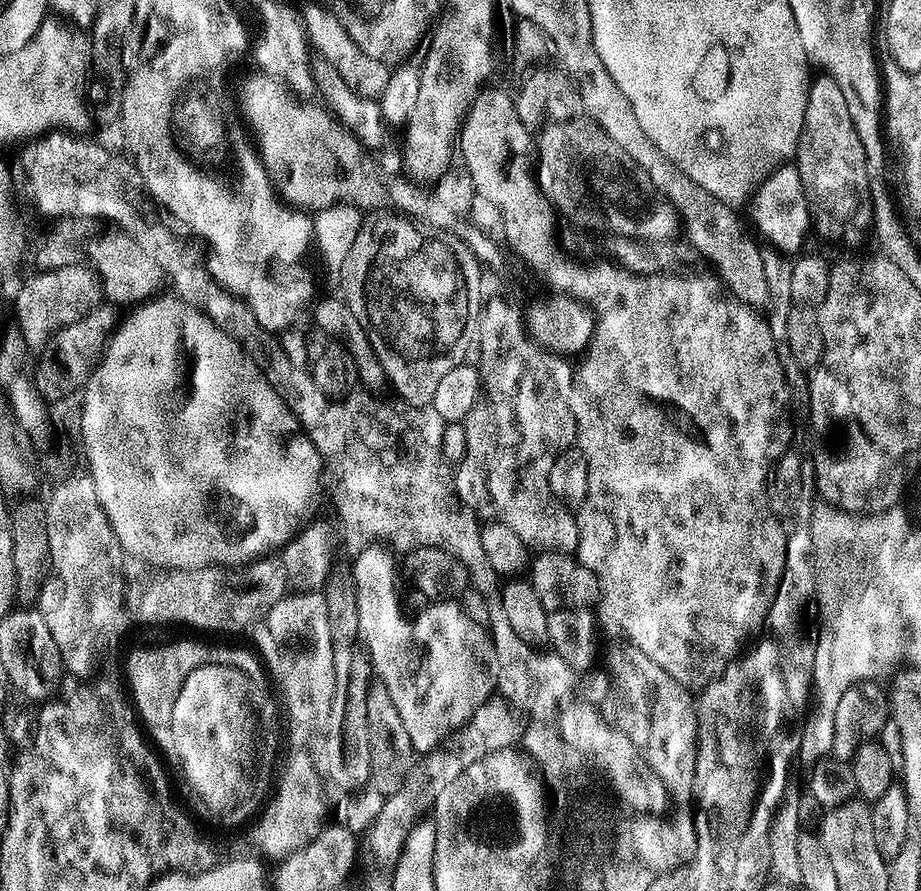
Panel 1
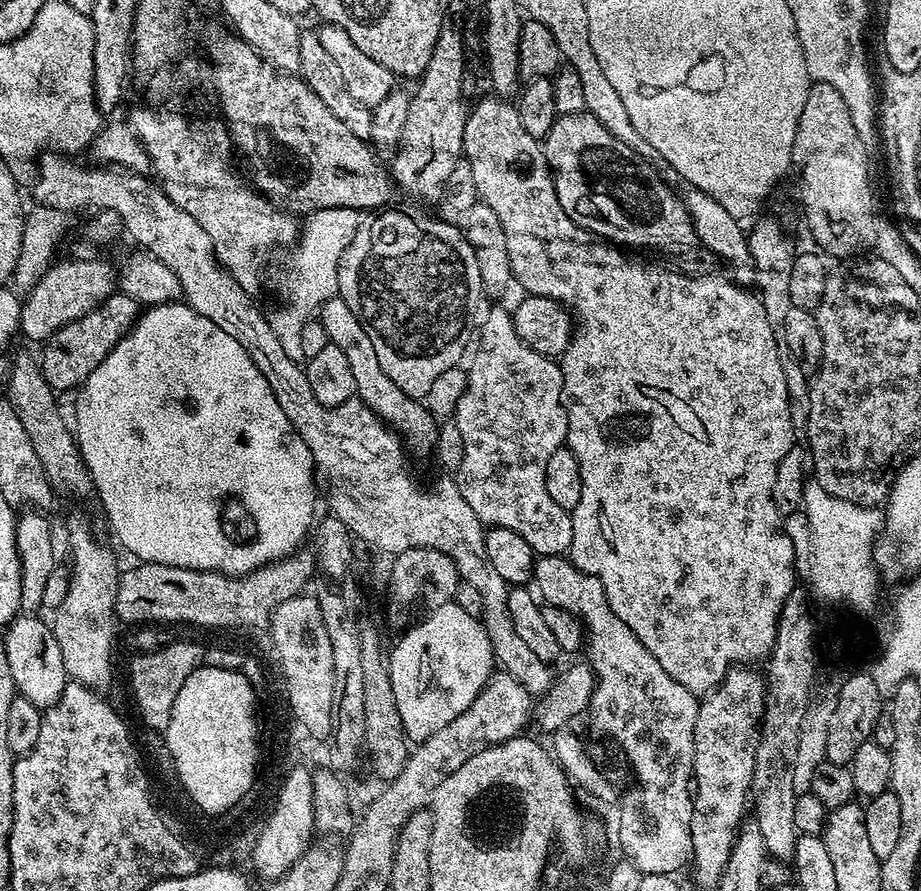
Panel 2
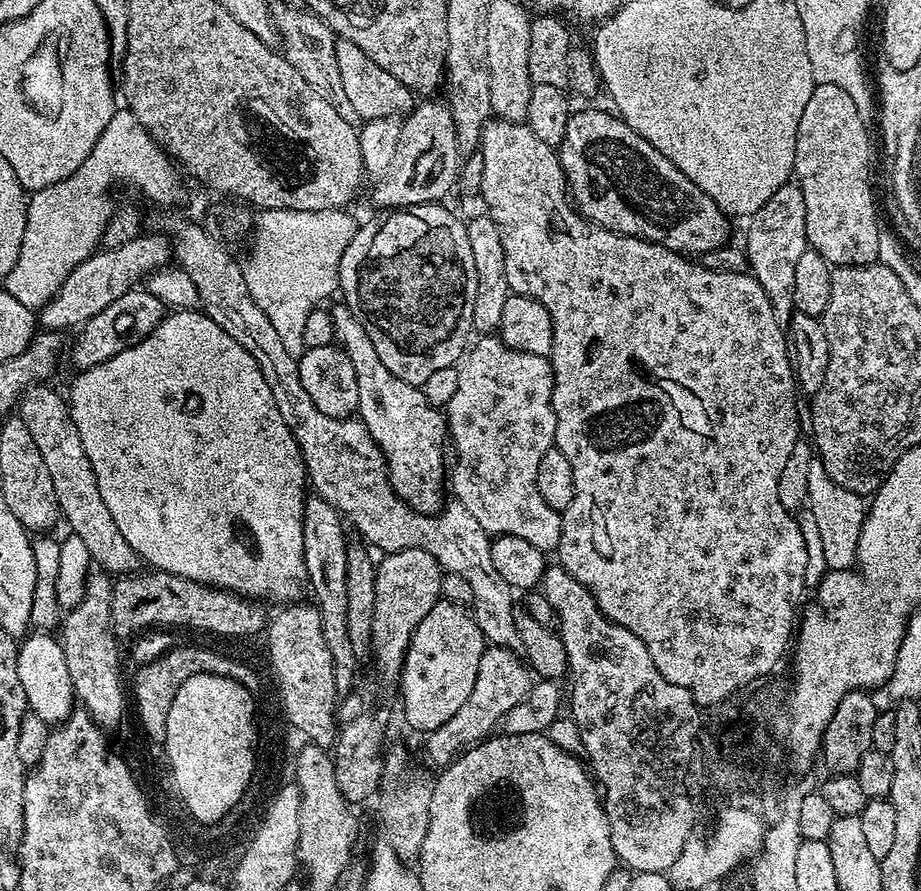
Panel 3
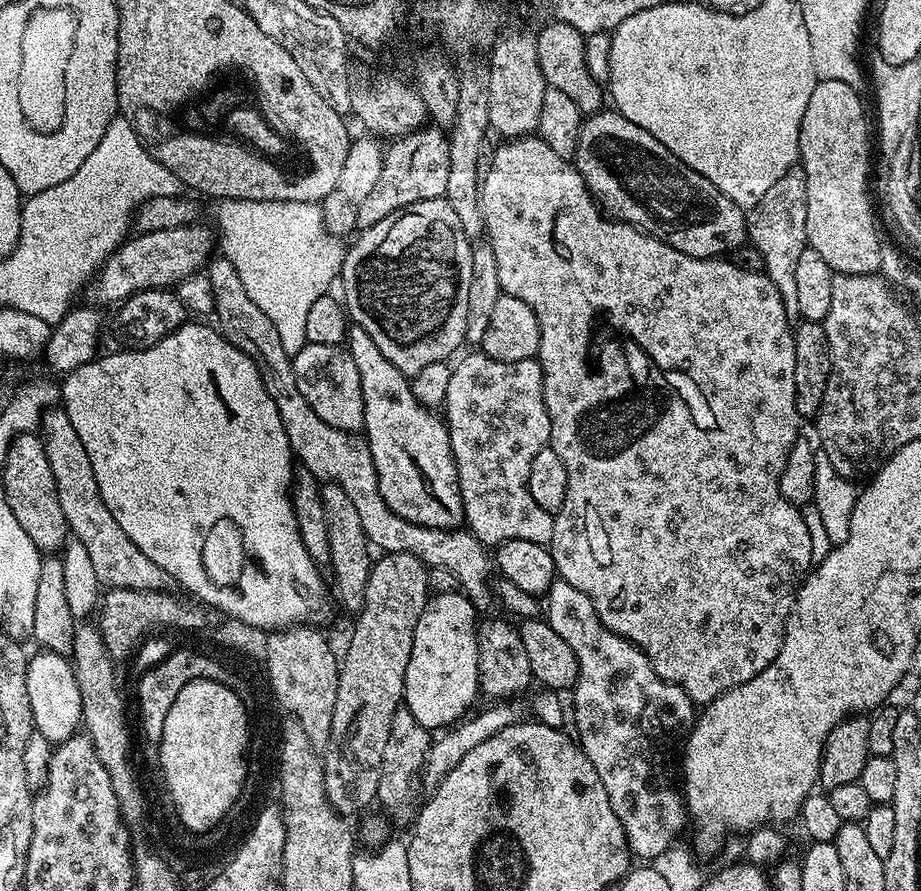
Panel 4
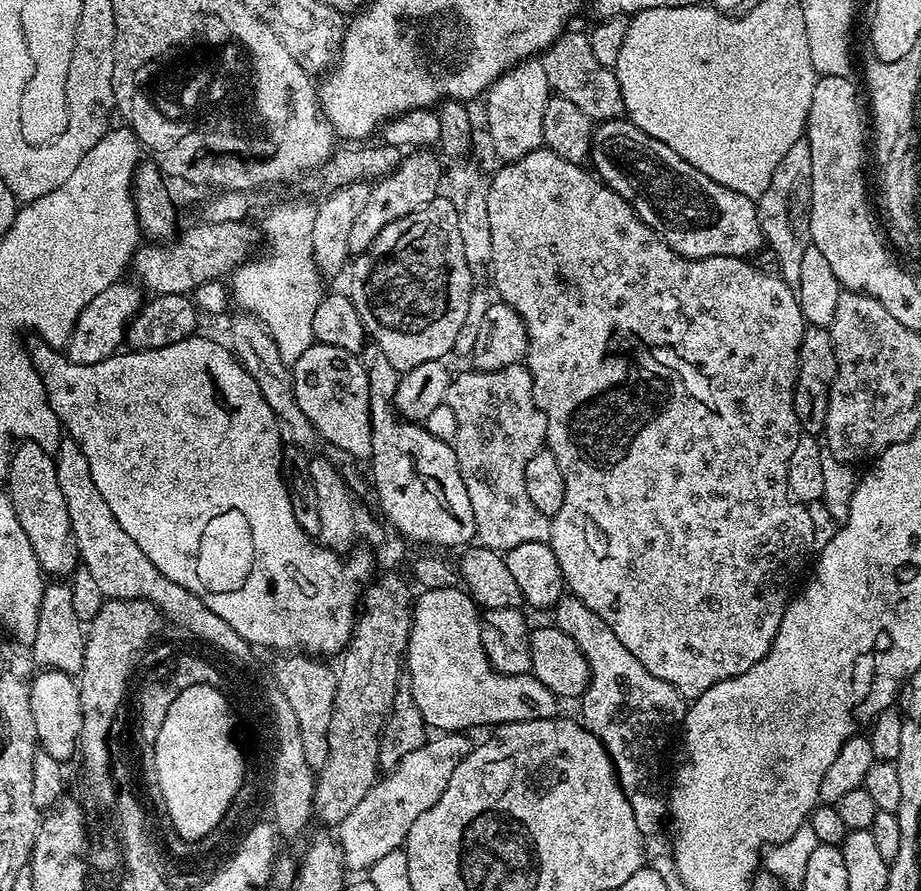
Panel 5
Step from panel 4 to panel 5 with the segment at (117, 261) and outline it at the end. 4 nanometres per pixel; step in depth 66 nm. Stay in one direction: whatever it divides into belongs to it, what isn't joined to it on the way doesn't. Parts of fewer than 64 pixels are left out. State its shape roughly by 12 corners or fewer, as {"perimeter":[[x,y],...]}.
{"perimeter":[[243,220],[196,222],[130,263],[149,293],[192,294],[253,255]]}

